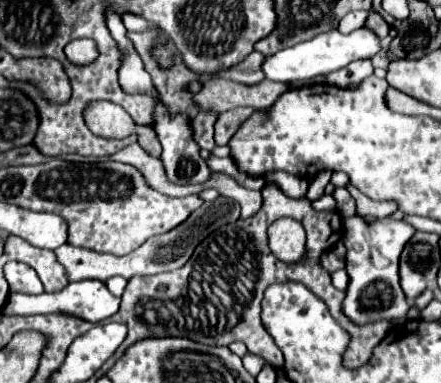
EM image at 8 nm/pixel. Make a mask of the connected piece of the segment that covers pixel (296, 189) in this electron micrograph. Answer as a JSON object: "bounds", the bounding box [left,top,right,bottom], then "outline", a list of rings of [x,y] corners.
{"bounds":[263,171,307,197],"outline":[[[271,171],[271,173],[265,173],[263,175],[265,181],[271,181],[271,183],[277,183],[289,197],[305,197],[307,195],[307,181],[303,177],[297,177],[297,175],[291,175],[291,173],[285,173],[285,171]]]}

